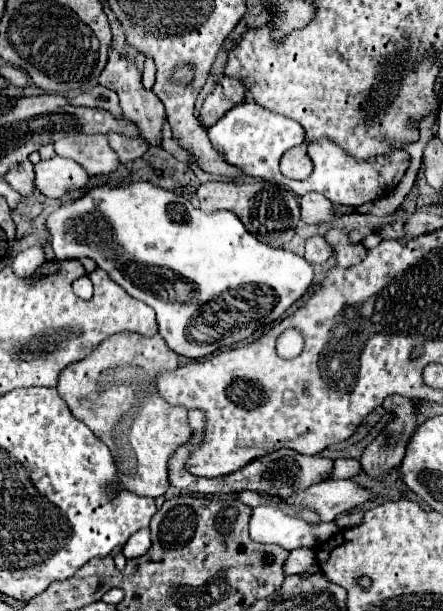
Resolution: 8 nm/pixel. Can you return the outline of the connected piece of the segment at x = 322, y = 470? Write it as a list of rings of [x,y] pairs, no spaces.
[[[190,410],[188,420],[190,420],[190,426],[192,426],[192,438],[190,438],[188,444],[184,444],[182,448],[176,450],[176,454],[172,456],[172,462],[170,462],[170,484],[184,490],[184,492],[204,494],[204,496],[222,496],[222,494],[240,494],[244,490],[252,490],[252,492],[258,492],[258,494],[290,498],[296,492],[304,492],[312,484],[328,480],[330,474],[332,474],[334,460],[318,456],[318,454],[316,456],[304,456],[300,452],[292,452],[290,448],[280,448],[280,450],[276,450],[272,454],[266,454],[266,456],[260,456],[260,458],[252,460],[248,466],[244,466],[244,468],[240,468],[240,470],[236,470],[232,474],[220,476],[220,478],[192,476],[186,470],[186,460],[200,446],[200,440],[204,440],[204,428],[206,428],[208,420],[206,420],[204,412],[200,412],[200,410]]]

